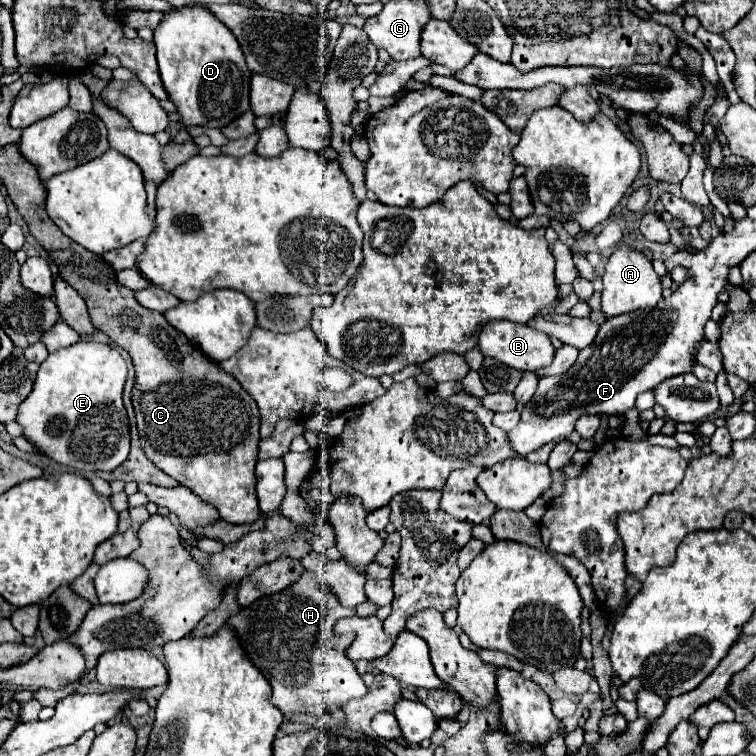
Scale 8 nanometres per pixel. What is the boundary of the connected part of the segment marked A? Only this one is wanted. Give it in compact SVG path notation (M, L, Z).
M617 245L605 263L601 293L603 293L601 311L607 317L615 317L615 315L631 313L637 309L655 307L657 301L661 299L661 281L659 281L659 275L653 271L651 261L641 251L629 245Z

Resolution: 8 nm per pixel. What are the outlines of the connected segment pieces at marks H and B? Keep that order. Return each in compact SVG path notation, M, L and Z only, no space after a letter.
M303 571L297 583L281 593L257 599L253 605L241 609L239 615L233 615L227 625L237 631L245 653L271 683L271 701L281 713L303 713L321 719L333 709L343 709L351 699L367 695L363 679L345 655L353 643L353 635L337 637L333 633L333 625L341 617L351 615L355 615L355 609L343 607L331 591L315 583L309 571Z
M489 321L489 323L485 323L481 327L477 347L479 347L483 357L499 359L503 365L519 369L519 371L535 371L535 369L547 367L555 355L551 339L545 333L531 329L529 325L519 325L519 323L511 323L511 321Z

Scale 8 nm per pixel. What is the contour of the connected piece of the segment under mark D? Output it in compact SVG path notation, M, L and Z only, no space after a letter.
M185 5L171 9L155 27L153 43L157 45L163 85L169 99L177 105L183 125L209 125L221 129L249 111L251 71L247 69L243 51L235 35L231 35L207 7Z

